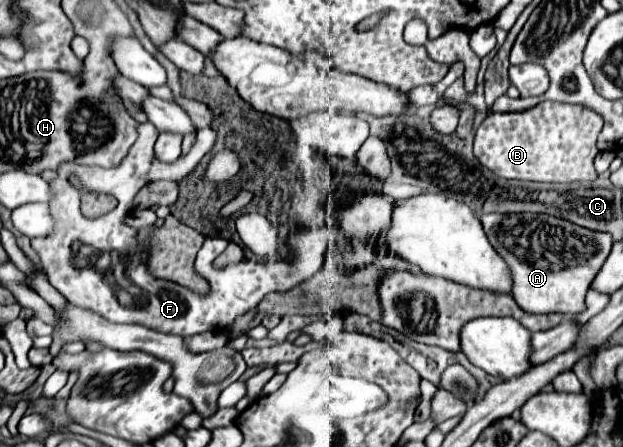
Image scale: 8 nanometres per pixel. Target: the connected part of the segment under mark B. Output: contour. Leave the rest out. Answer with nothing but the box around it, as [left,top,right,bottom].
[475,102,603,182]

